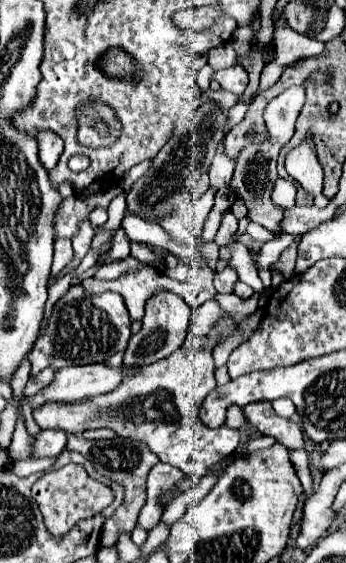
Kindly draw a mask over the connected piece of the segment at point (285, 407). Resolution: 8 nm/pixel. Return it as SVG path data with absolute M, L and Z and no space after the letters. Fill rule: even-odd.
M275 399L275 401L271 401L271 405L273 405L275 413L279 413L281 417L287 417L287 419L297 417L295 407L293 407L293 403L289 399Z

